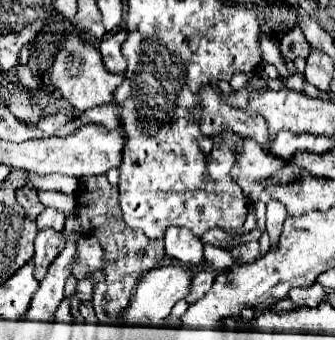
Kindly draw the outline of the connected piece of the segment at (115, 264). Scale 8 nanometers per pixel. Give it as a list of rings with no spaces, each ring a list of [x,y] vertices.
[[[91,176],[91,178],[79,178],[79,190],[77,190],[77,218],[81,222],[81,234],[93,234],[99,238],[101,248],[105,250],[105,264],[103,282],[95,284],[93,290],[93,308],[101,324],[113,324],[115,316],[129,304],[131,294],[141,280],[141,276],[153,268],[159,266],[159,262],[165,258],[163,242],[153,242],[145,238],[139,230],[131,230],[125,226],[125,220],[121,218],[121,208],[117,202],[117,188],[113,188],[105,176]]]

